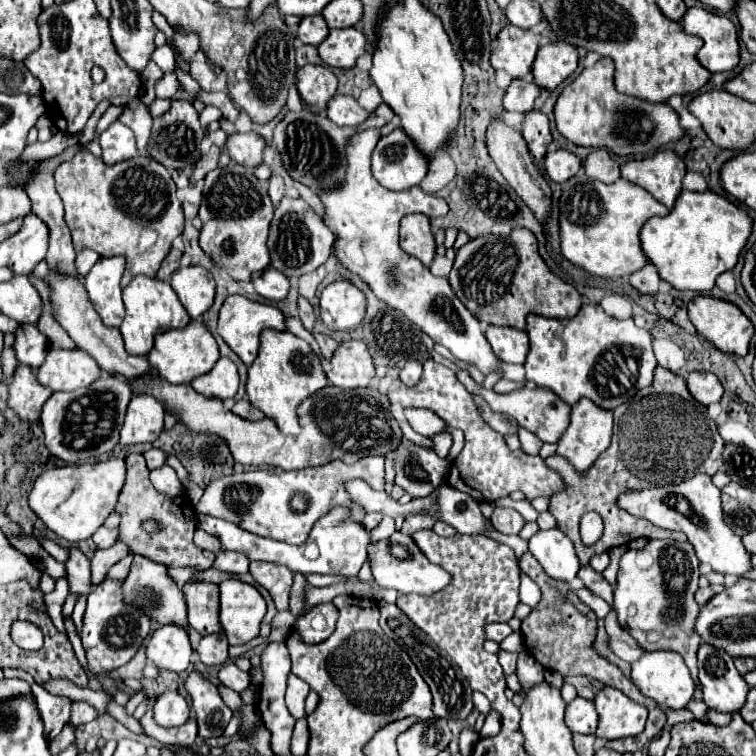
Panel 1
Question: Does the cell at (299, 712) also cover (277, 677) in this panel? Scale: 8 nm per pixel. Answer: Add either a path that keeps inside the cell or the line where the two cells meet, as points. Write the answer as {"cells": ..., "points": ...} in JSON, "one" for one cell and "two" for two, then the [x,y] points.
{"cells":"two","points":[[292,673],[288,675],[288,687],[285,692],[285,704],[288,708],[288,711],[290,711],[290,713],[294,716],[294,719],[297,720]]}

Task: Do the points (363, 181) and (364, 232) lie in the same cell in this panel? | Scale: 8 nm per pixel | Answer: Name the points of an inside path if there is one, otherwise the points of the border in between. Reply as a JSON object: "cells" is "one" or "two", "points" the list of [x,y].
{"cells":"one","points":[[358,207]]}

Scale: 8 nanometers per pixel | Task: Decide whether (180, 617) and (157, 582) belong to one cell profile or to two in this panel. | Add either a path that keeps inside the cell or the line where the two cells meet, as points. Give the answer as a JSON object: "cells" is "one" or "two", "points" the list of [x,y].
{"cells":"one","points":[[171,599]]}

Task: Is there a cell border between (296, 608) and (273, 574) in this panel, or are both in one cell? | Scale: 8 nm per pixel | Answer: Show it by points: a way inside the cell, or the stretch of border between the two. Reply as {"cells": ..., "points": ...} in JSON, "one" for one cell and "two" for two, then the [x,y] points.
{"cells":"two","points":[[289,608],[290,591],[293,585],[294,574]]}

